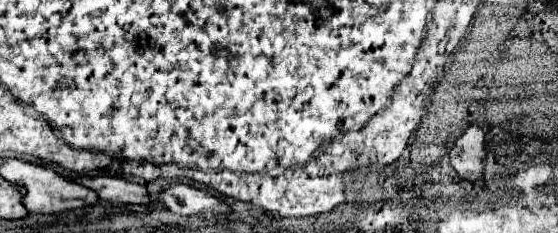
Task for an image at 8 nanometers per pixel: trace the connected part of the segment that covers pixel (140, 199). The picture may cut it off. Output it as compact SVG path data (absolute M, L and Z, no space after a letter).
M97 176L97 178L77 178L79 184L95 190L101 198L109 202L123 202L123 204L151 204L149 192L145 186L137 182L127 182L115 176Z

